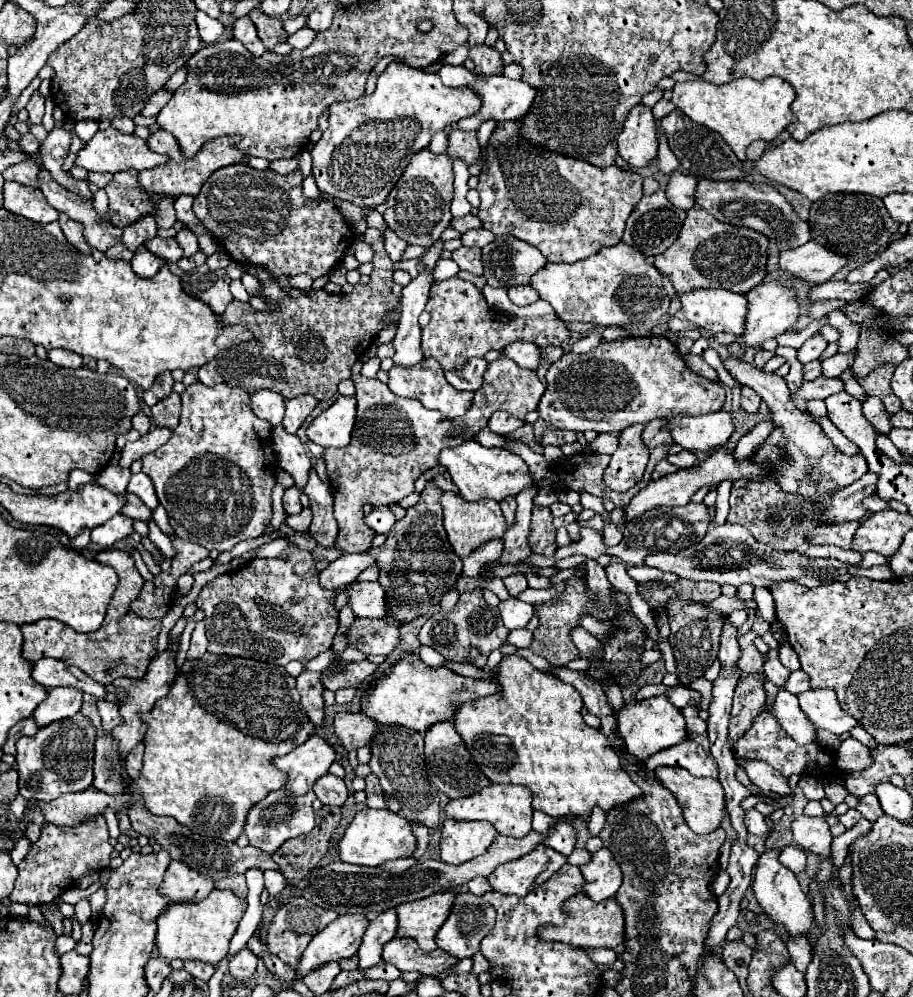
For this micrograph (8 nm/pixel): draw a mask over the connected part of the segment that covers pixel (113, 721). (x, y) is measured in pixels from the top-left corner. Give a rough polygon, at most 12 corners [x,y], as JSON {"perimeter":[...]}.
{"perimeter":[[108,700],[98,702],[104,732],[122,724],[118,704]]}

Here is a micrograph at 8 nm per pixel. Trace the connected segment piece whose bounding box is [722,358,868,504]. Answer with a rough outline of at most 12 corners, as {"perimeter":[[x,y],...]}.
{"perimeter":[[738,358],[730,376],[770,408],[774,430],[754,450],[782,492],[828,502],[866,474],[842,454],[786,380]]}

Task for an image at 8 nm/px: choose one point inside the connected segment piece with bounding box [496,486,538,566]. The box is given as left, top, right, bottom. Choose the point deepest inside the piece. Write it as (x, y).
(515, 539)

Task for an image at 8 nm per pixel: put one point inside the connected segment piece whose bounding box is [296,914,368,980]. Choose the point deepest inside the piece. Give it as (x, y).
(340, 939)

